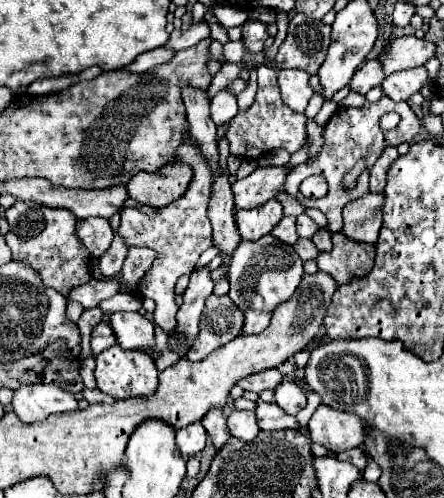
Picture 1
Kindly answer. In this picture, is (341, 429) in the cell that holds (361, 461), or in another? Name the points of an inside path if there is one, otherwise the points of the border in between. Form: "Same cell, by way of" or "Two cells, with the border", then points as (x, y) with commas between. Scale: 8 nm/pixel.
Two cells, with the border (336, 455), (341, 451), (346, 451), (358, 447)

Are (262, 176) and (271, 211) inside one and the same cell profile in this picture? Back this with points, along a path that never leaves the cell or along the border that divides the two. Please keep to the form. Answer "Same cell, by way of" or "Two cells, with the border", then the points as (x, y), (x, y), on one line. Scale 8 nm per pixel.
Two cells, with the border (236, 210), (254, 209), (255, 207), (260, 207), (261, 205), (264, 205), (267, 201), (270, 201), (271, 199), (275, 198)

